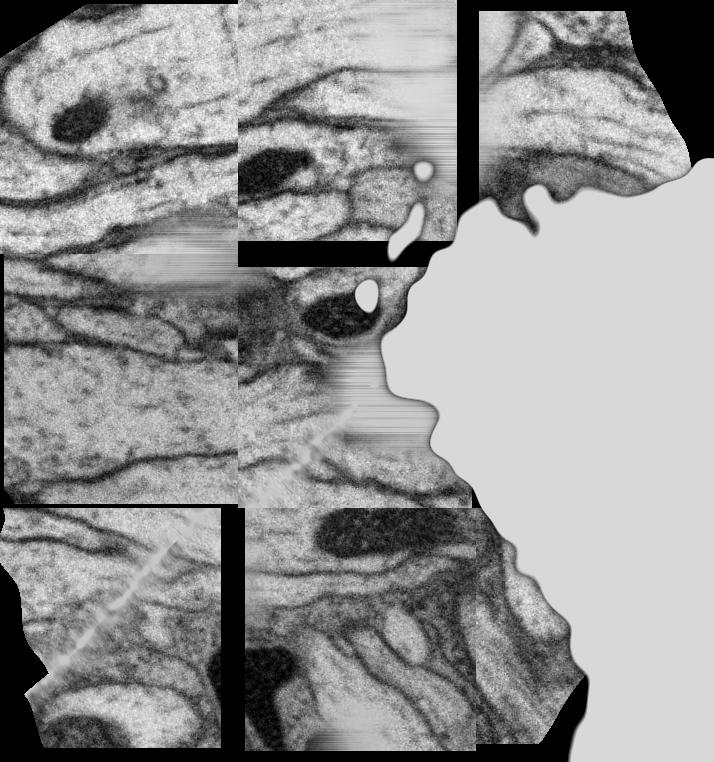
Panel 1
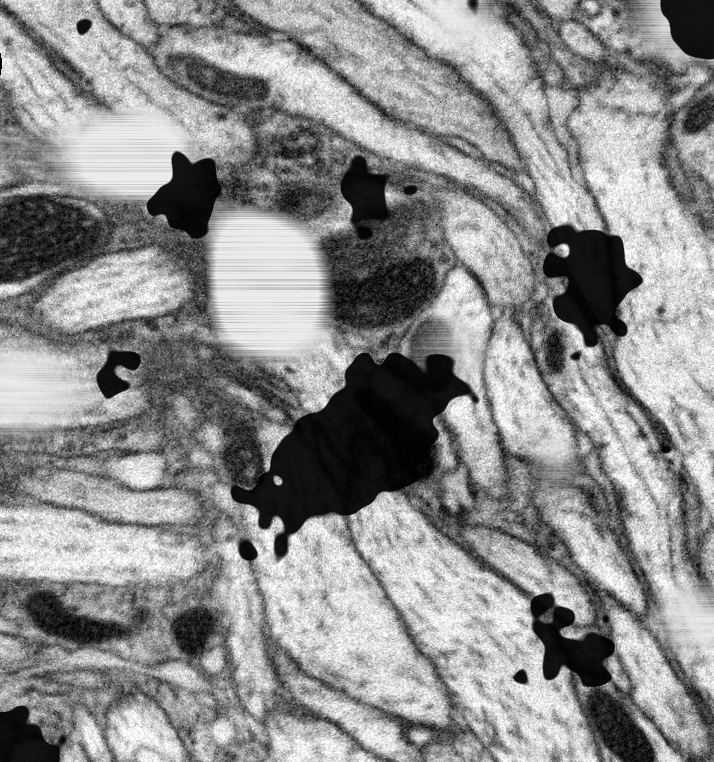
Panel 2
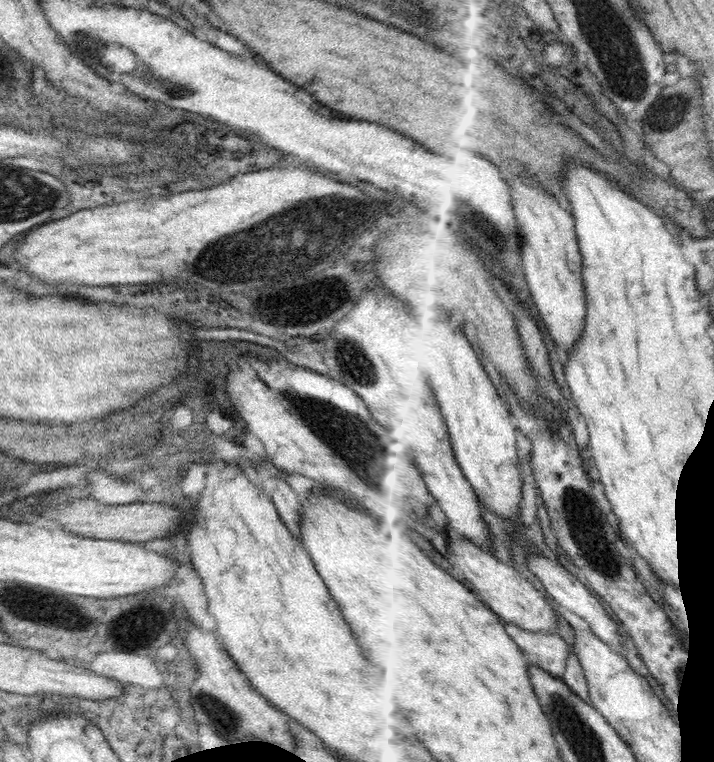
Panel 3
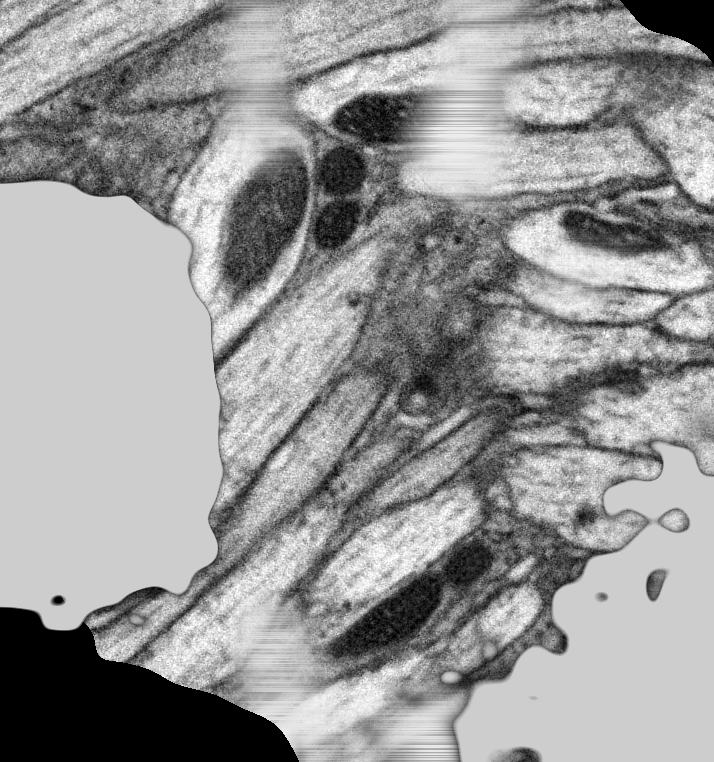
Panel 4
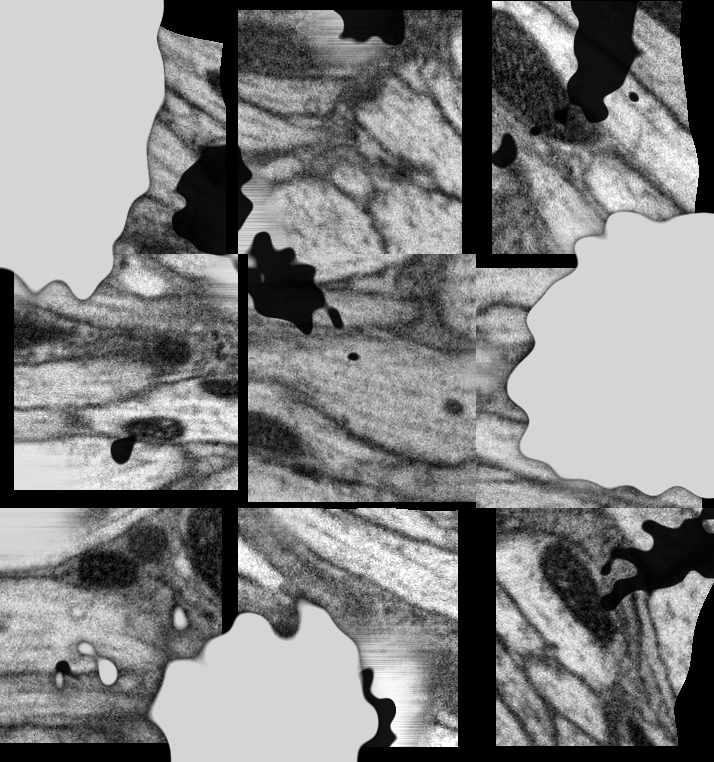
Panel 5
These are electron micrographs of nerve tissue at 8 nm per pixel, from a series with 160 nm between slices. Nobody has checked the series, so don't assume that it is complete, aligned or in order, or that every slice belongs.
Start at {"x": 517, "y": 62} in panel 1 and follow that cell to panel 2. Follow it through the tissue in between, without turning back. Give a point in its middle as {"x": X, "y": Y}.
{"x": 579, "y": 40}

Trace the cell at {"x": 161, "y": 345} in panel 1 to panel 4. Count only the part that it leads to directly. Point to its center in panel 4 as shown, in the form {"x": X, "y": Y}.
{"x": 713, "y": 315}

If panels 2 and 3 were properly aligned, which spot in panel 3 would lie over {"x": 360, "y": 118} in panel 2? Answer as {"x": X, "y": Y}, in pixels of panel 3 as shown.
{"x": 298, "y": 123}

